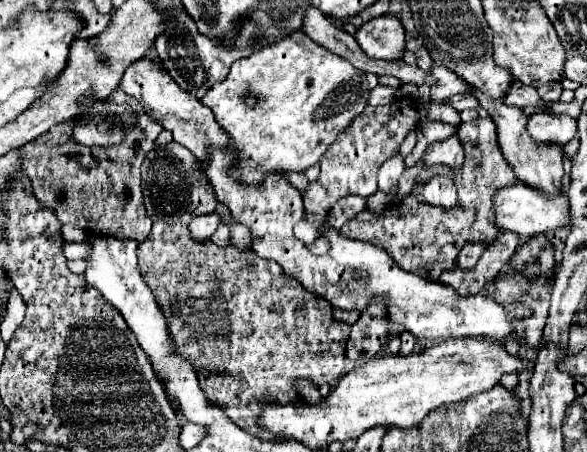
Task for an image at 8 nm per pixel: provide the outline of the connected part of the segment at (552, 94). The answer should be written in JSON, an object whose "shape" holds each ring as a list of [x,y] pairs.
{"shape":[[[557,82],[557,84],[551,84],[551,86],[541,86],[541,88],[537,88],[537,92],[543,100],[559,100],[563,86]]]}

